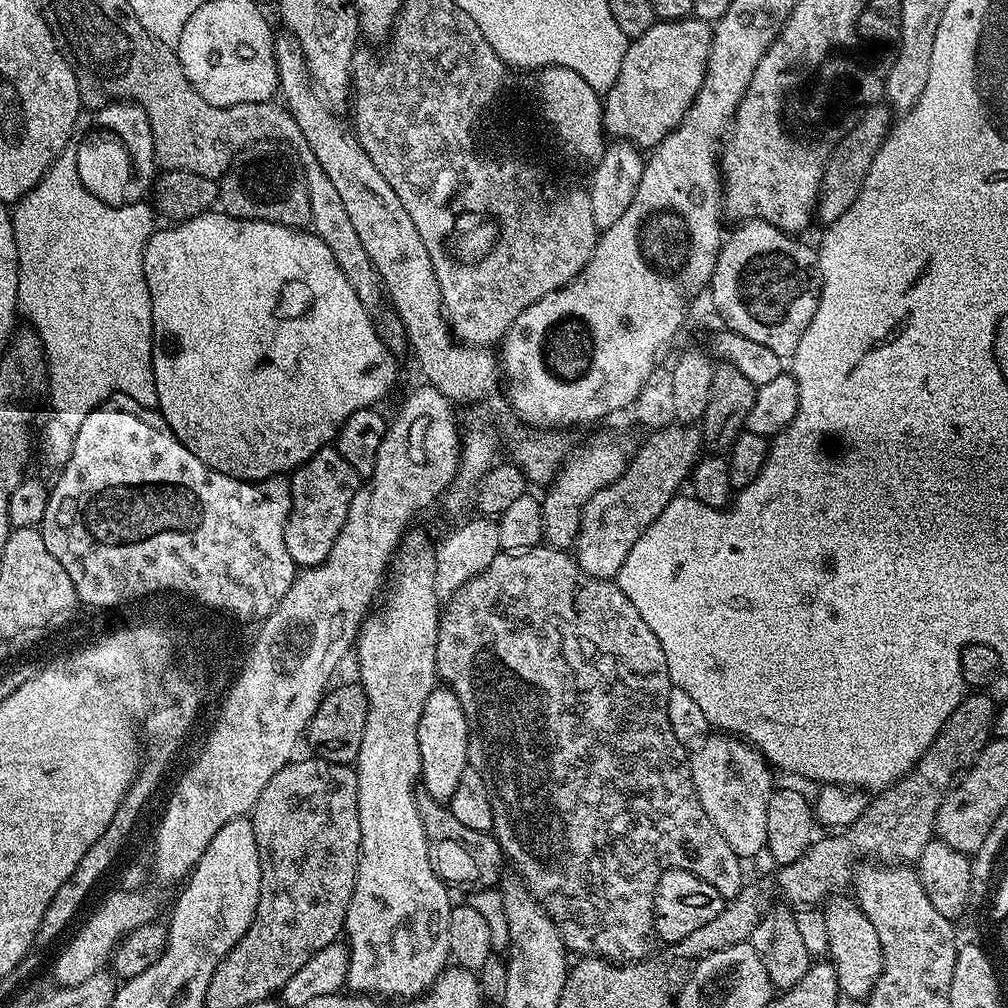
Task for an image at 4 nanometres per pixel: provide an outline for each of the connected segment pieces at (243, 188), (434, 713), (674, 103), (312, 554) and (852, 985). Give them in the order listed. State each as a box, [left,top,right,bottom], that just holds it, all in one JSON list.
[[218,140,313,229],[418,686,468,802],[603,18,713,150],[286,446,362,569],[823,894,884,1001]]

